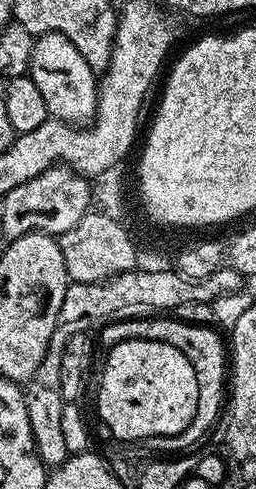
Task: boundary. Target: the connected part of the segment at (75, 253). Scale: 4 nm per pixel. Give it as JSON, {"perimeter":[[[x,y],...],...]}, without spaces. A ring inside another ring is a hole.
{"perimeter":[[[92,209],[82,217],[82,221],[78,221],[78,225],[74,225],[74,229],[59,236],[62,261],[66,261],[66,273],[71,282],[102,283],[135,268],[138,247],[132,244],[122,224],[120,219],[111,219]]]}

